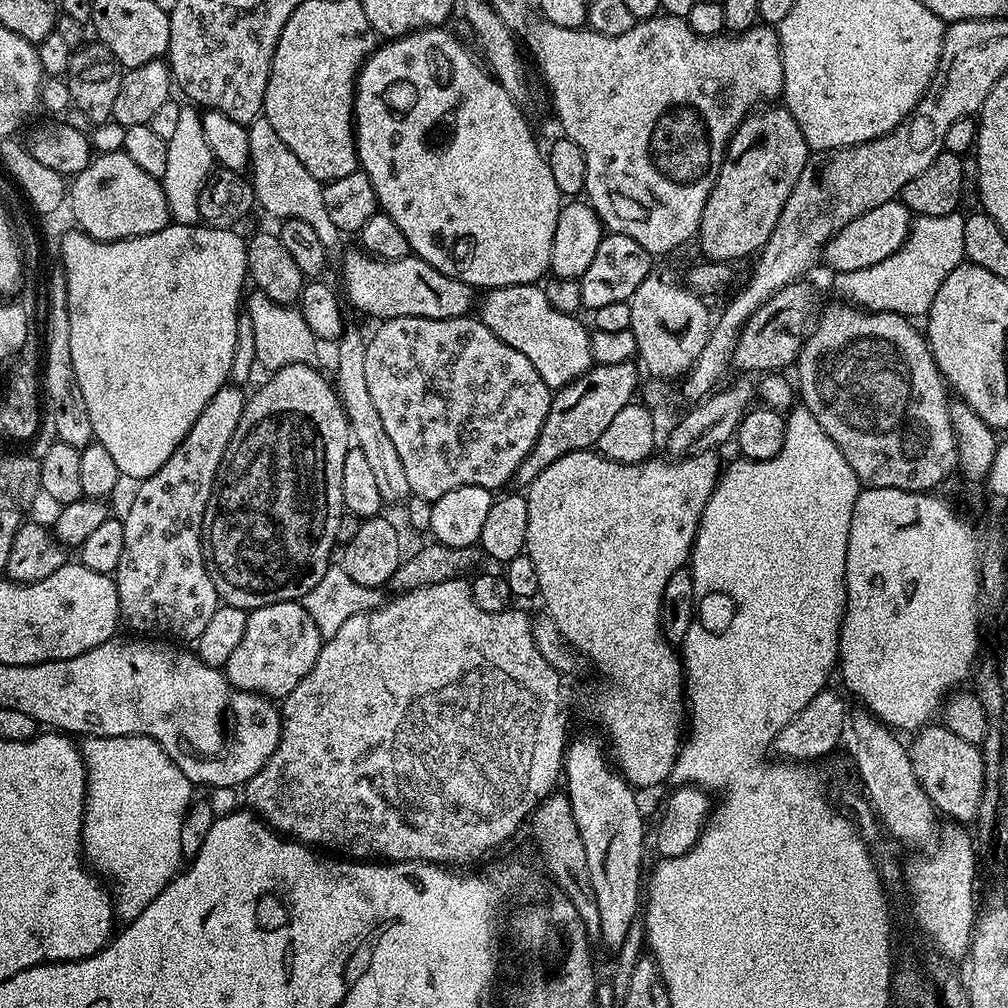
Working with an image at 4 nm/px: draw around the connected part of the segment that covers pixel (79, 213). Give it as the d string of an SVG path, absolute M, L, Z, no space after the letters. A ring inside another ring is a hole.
M123 150L93 155L89 164L71 181L70 208L71 204L75 227L95 240L129 240L135 236L149 236L170 222L163 183L146 174L146 170L136 165Z

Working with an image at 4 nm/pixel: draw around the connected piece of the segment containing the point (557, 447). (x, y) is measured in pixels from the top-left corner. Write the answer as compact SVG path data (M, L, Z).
M618 362L617 364L596 364L588 369L586 374L582 374L574 382L570 382L565 388L559 389L553 395L552 405L546 414L546 422L542 422L542 430L538 434L538 442L534 442L532 453L529 454L524 461L518 466L514 477L515 483L521 486L531 484L534 478L538 478L538 474L542 474L542 470L546 470L546 466L550 466L550 462L558 462L558 458L562 458L571 452L582 452L591 449L598 442L598 438L602 438L602 433L606 430L606 426L610 426L610 422L622 410L622 406L633 403L635 394L638 392L638 385L641 383L641 373L636 373L637 365L632 362Z

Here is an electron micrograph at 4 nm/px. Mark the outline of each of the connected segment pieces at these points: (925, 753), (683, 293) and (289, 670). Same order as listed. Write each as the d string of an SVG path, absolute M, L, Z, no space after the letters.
M940 722L919 729L911 740L908 757L914 766L914 774L937 813L944 815L945 812L952 819L949 821L957 825L971 825L982 806L986 787L983 751L977 745L966 742L966 738L958 738L956 732Z
M653 270L628 301L636 356L642 368L644 363L643 371L660 382L683 377L708 341L710 316L708 320L708 308L704 305L707 303L681 281L680 284L670 273Z
M287 600L267 604L248 612L246 634L242 634L242 642L238 642L234 654L230 654L230 662L222 671L233 686L244 692L283 698L302 682L302 678L306 678L306 674L310 674L321 643L318 626L314 626L314 618L306 614L303 603Z

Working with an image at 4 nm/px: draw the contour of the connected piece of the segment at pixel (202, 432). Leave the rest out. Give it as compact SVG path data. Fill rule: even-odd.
M236 386L220 388L218 394L206 402L206 410L198 414L186 438L178 442L174 454L162 462L153 476L147 476L135 485L136 493L128 504L128 513L122 516L122 555L114 573L120 616L125 625L128 623L136 631L133 633L194 642L202 630L206 630L210 618L214 618L214 610L222 603L208 573L208 563L204 560L204 515L212 502L212 488L216 484L220 463L228 452L230 438L234 438L234 430L238 430L238 418L242 418L244 413L246 396L240 392L243 391Z

